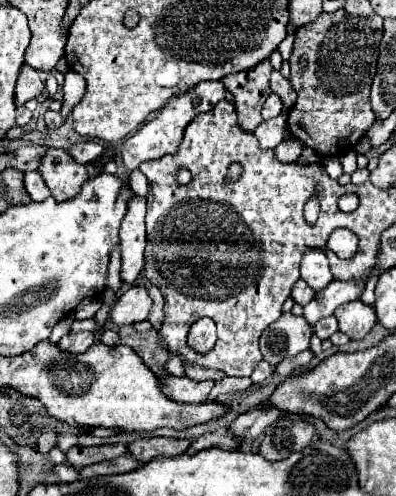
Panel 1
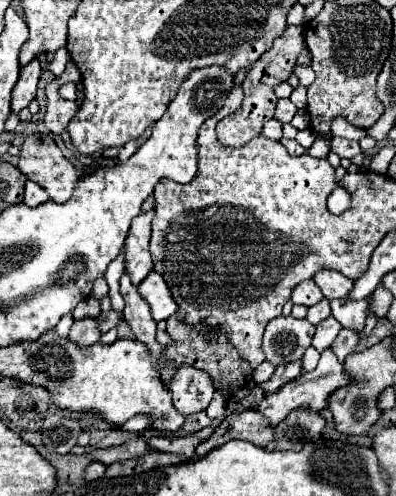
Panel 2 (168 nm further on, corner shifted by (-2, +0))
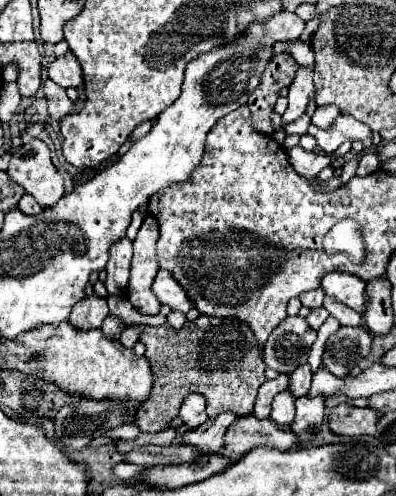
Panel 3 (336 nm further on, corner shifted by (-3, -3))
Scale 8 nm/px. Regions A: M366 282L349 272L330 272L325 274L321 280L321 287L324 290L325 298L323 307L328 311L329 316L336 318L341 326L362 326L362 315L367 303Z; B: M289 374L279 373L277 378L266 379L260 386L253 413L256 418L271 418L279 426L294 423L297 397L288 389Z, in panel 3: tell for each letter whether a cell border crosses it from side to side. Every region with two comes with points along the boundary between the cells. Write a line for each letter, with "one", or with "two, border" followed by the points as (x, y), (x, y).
A: two, border (325, 295), (329, 295), (362, 313)
B: two, border (287, 389), (283, 389), (272, 399), (269, 416)

